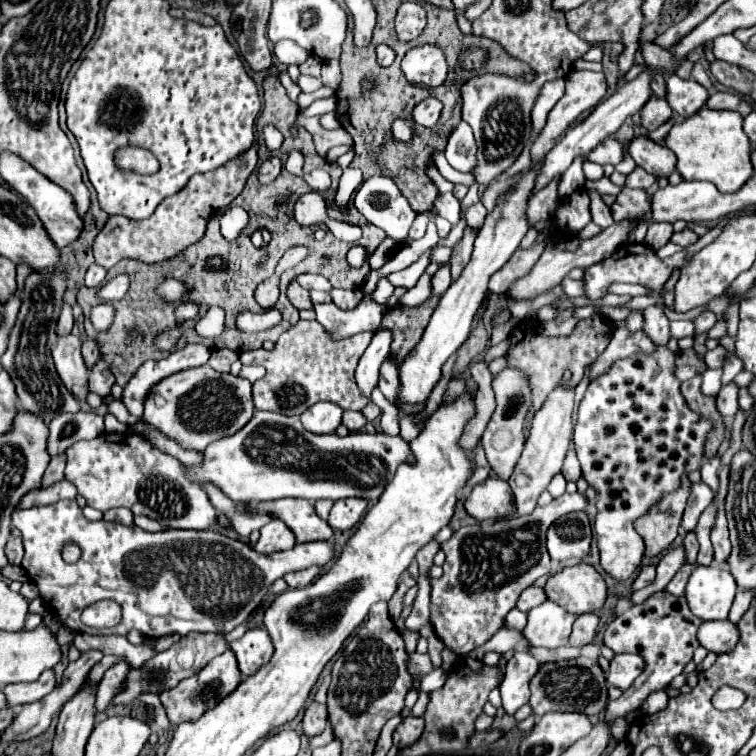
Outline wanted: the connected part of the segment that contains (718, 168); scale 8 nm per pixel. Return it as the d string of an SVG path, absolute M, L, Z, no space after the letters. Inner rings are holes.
M703 106L691 118L685 118L669 130L665 146L675 152L677 170L685 180L707 180L721 192L737 192L753 174L749 160L751 142L743 132L743 116L737 112L719 112Z

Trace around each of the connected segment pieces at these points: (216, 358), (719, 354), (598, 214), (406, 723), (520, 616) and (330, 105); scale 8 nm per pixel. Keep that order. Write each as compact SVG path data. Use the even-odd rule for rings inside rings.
M213 350L211 358L209 358L209 366L221 372L229 372L229 366L239 358L237 352L233 350Z
M721 345L717 346L713 350L708 350L704 359L707 368L708 369L721 368L726 353L727 353L726 350Z
M588 189L587 193L591 199L590 210L592 221L600 226L602 230L611 226L614 220L610 208L603 202L601 195L597 191L591 189Z
M407 716L399 726L397 730L393 732L393 744L397 748L405 748L405 746L411 746L423 732L423 718L415 718L415 716Z
M513 608L507 618L505 618L505 628L513 628L513 630L523 630L525 628L525 622L527 622L527 616L523 612L517 612L517 608Z
M332 96L326 99L321 99L309 107L304 109L302 113L307 117L323 115L328 112L335 111L337 107L337 98L336 96Z

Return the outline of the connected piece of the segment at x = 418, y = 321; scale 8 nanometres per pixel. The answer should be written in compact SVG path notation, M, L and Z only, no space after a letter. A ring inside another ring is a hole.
M427 298L427 302L423 302L421 306L415 306L415 308L397 306L385 312L381 328L389 328L389 332L393 334L389 356L397 360L397 366L401 366L401 360L405 360L405 356L413 350L413 346L421 338L435 306L437 306L437 300Z

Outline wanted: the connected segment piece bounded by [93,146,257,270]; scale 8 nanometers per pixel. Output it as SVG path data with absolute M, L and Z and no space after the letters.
M251 146L245 154L229 160L229 164L213 172L193 176L181 192L165 198L165 202L161 202L161 206L149 220L133 222L123 216L109 216L105 228L97 234L93 244L95 262L109 270L123 258L141 260L147 264L173 258L183 248L195 244L201 236L204 236L207 220L211 220L219 208L227 208L241 194L255 166L257 166L257 146Z

